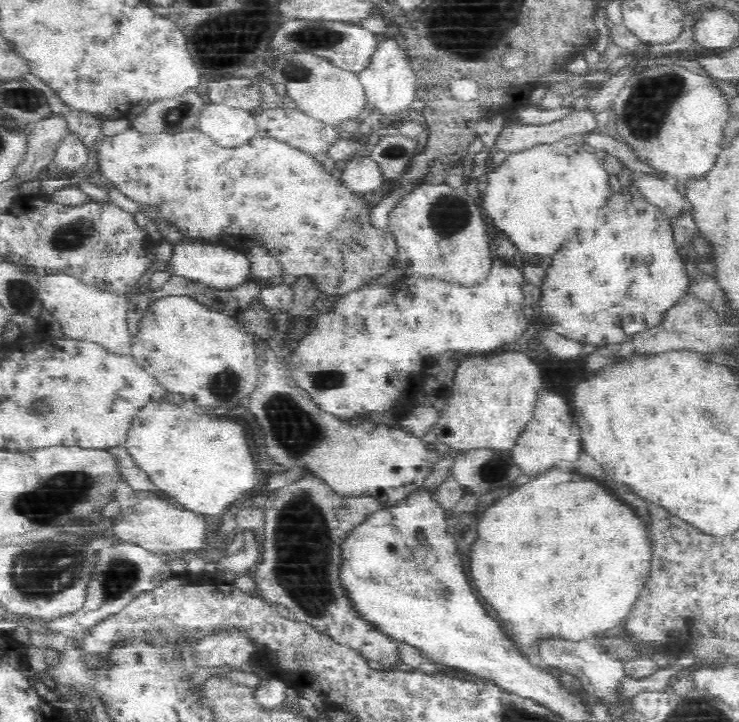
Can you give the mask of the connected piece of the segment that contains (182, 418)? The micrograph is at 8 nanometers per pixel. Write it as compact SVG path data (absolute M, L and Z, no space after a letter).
M154 402L136 414L124 445L162 492L194 512L223 514L230 504L251 498L258 484L246 428L232 420Z

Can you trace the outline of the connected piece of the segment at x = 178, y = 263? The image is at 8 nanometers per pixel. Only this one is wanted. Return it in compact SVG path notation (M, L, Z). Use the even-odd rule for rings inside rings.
M186 237L172 246L172 256L168 260L172 275L222 291L236 290L247 283L250 273L248 257L240 251Z

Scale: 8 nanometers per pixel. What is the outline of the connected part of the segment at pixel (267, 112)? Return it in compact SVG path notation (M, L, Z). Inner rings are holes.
M288 106L285 109L262 108L255 111L254 115L259 137L279 140L313 156L325 155L330 146L338 140L338 135L336 135L336 129L334 129L333 125L320 122L298 108L293 109Z

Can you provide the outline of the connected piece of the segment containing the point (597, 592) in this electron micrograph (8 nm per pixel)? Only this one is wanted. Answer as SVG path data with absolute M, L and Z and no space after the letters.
M552 468L534 480L526 482L524 486L512 490L510 494L494 500L492 505L485 509L477 521L477 539L470 547L472 558L470 562L470 576L474 586L478 588L479 597L488 600L498 616L508 622L508 626L503 626L504 631L515 639L520 649L528 655L535 657L534 642L542 636L561 636L566 640L584 640L592 638L594 635L618 626L622 618L626 618L634 606L634 598L638 598L638 590L641 590L642 584L648 580L650 574L650 560L652 560L652 550L650 550L650 538L646 532L646 524L636 516L634 508L624 506L606 486L598 484L590 476L580 476L578 472L566 472L560 468Z

